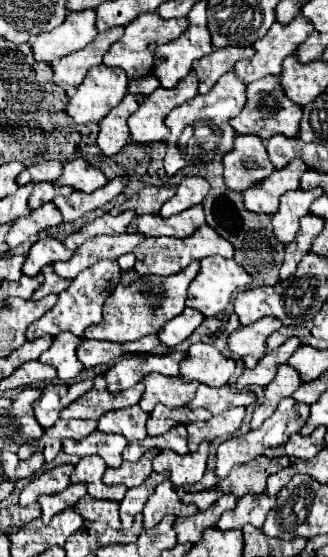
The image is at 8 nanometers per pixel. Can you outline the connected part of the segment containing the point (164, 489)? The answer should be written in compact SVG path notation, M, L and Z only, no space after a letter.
M169 481L161 483L155 487L155 493L147 499L143 507L143 529L155 527L165 515L175 515L175 517L191 517L199 509L193 505L181 503L177 491Z

